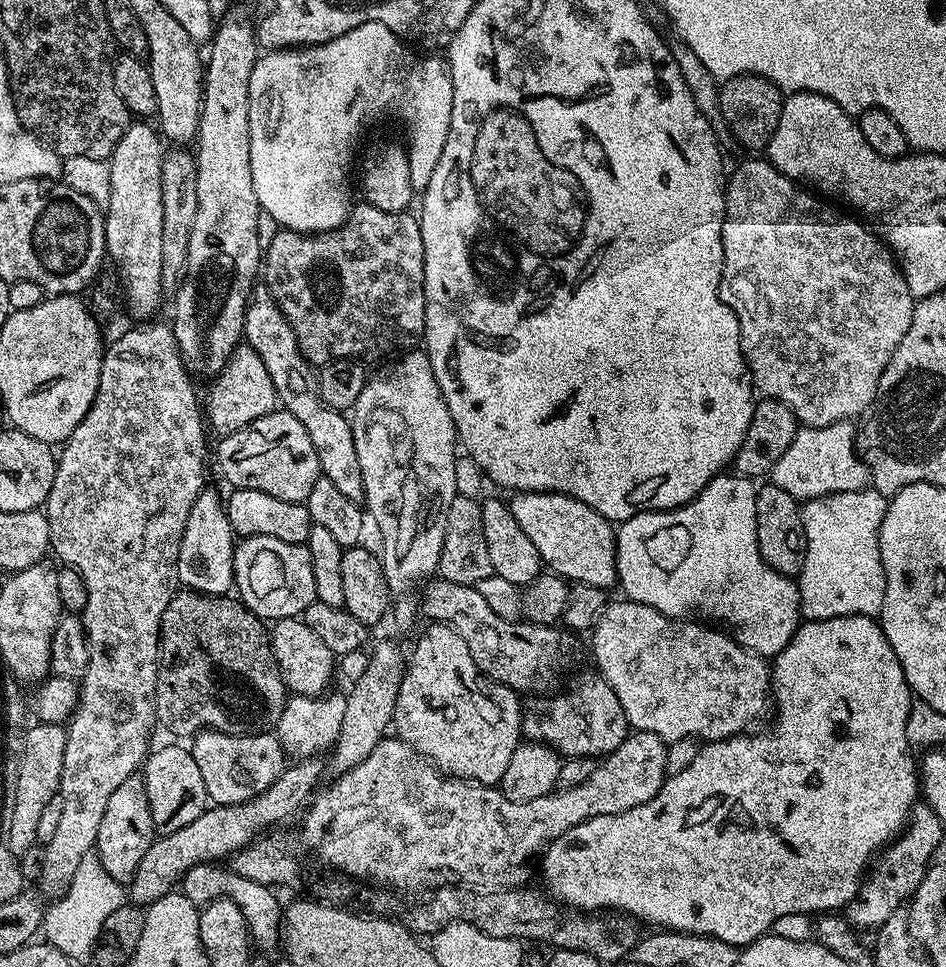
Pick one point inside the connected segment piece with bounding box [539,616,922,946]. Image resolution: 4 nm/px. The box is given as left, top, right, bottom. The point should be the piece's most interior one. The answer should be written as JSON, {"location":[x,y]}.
{"location":[784,822]}

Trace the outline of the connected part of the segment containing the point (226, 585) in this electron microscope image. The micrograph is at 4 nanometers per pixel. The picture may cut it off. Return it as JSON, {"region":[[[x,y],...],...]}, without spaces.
{"region":[[[212,486],[205,487],[204,491],[198,494],[194,506],[190,508],[190,518],[186,518],[186,530],[180,543],[177,581],[185,589],[207,596],[229,595],[236,582],[232,559],[236,553],[237,543],[237,537],[230,526],[225,501]]]}

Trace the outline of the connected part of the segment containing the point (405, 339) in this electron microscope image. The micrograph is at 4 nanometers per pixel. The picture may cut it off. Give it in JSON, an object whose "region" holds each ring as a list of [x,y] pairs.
{"region":[[[363,202],[353,203],[344,224],[332,232],[305,234],[280,230],[270,242],[262,256],[262,284],[274,298],[278,310],[290,322],[294,330],[294,338],[302,350],[305,360],[313,366],[331,364],[334,360],[355,360],[369,362],[375,356],[403,354],[415,349],[424,339],[424,323],[426,322],[426,294],[424,293],[424,247],[422,246],[422,230],[420,221],[411,211],[391,212],[378,210],[378,206],[370,206]]]}

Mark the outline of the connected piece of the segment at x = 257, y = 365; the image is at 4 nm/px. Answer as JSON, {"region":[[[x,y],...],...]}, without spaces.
{"region":[[[243,342],[237,344],[230,354],[226,366],[211,381],[212,389],[206,400],[206,420],[221,437],[229,436],[232,432],[250,426],[258,418],[277,411],[278,401],[274,382],[270,382],[270,373],[266,371],[262,358],[254,354],[254,350]]]}

